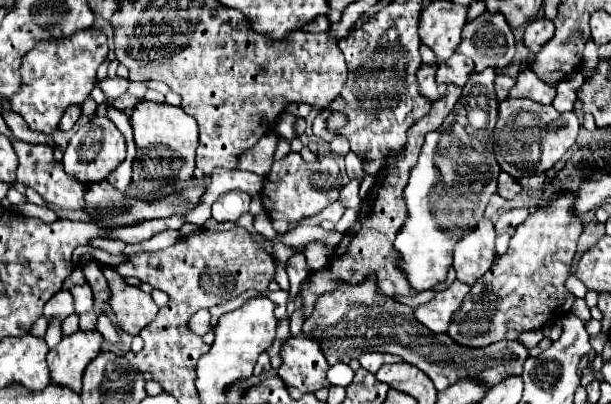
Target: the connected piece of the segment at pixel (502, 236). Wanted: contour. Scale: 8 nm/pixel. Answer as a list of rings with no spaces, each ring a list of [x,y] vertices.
[[[513,208],[513,210],[507,210],[505,214],[499,216],[499,220],[495,222],[495,232],[497,232],[495,250],[497,250],[497,254],[505,254],[517,224],[521,224],[527,218],[527,214],[529,214],[527,208]]]

